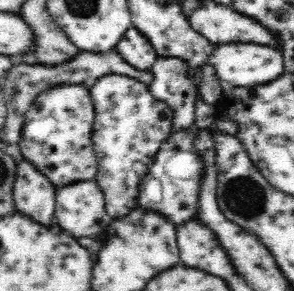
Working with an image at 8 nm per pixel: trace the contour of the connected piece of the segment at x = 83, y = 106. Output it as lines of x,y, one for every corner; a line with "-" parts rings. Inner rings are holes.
57,86
42,92
24,114
19,136
21,155
56,188
94,181
98,172
92,144
95,111
89,90
79,86

